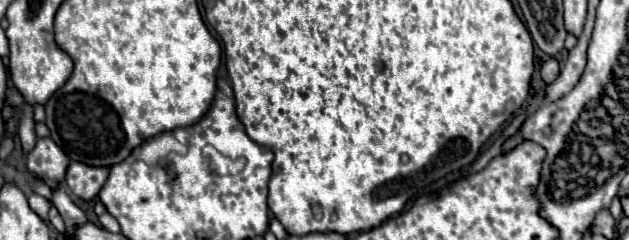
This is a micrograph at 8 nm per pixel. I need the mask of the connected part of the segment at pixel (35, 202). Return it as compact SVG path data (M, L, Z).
M33 193L33 195L29 197L29 207L31 207L31 209L37 213L37 215L45 217L45 215L47 215L47 211L49 211L49 207L51 207L51 203L49 203L47 199L43 199L41 195Z

